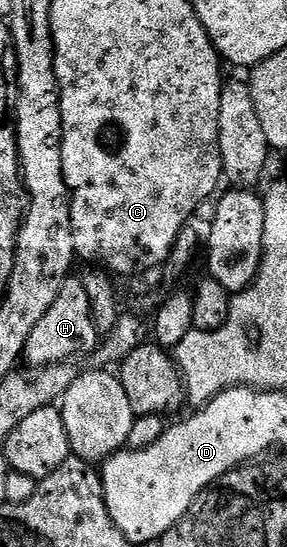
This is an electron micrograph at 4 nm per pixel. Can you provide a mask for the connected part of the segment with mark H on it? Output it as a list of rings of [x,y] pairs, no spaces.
[[[71,277],[65,287],[55,297],[55,305],[47,309],[43,321],[35,325],[31,337],[27,337],[24,358],[30,359],[30,364],[39,367],[48,367],[50,363],[63,363],[72,360],[81,350],[92,353],[99,346],[99,332],[95,321],[92,319],[92,301],[80,278]]]

